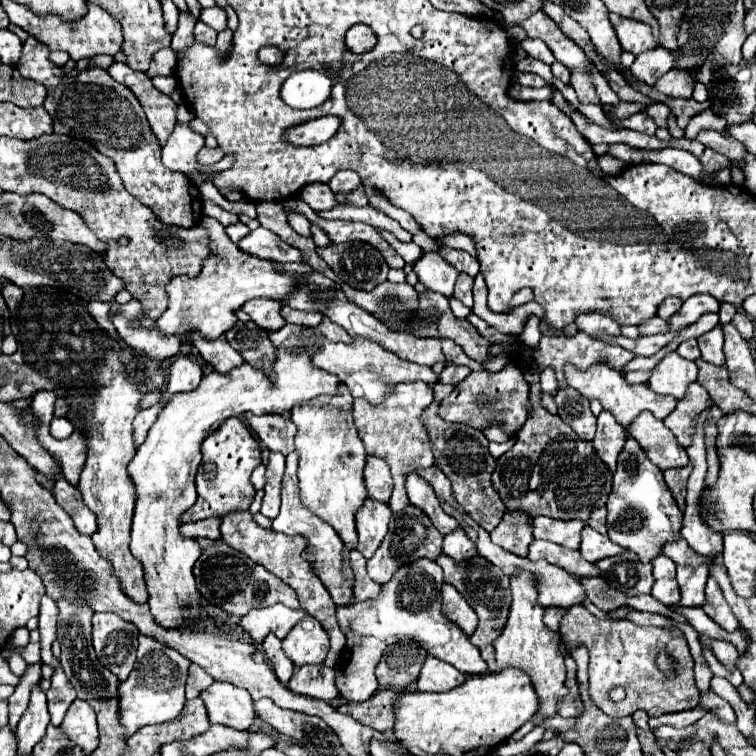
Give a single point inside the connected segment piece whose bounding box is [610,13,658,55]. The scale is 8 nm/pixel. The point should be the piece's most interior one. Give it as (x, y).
(634, 36)

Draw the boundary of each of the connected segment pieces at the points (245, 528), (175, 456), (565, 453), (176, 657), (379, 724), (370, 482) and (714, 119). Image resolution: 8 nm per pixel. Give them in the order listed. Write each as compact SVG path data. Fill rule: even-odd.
M236 511L236 513L224 515L224 517L222 517L220 531L222 531L222 541L224 541L224 543L228 543L232 549L244 553L244 555L250 557L254 563L262 565L266 571L274 573L276 577L280 577L286 585L290 585L290 587L296 591L302 609L304 609L308 615L312 615L314 619L318 619L320 625L324 627L324 631L328 633L330 649L324 665L335 668L340 661L340 651L344 649L346 635L340 631L338 621L336 621L336 603L332 603L332 597L330 597L328 591L324 589L322 581L314 575L310 563L302 557L302 553L306 551L308 541L306 541L302 535L290 537L290 535L284 535L284 533L276 533L274 529L262 529L260 525L254 523L250 511Z
M324 317L318 327L306 327L300 337L292 337L276 349L276 361L272 365L276 373L274 379L270 379L266 371L254 369L248 363L242 363L226 375L218 371L204 375L196 389L174 395L168 403L164 403L158 419L148 431L148 439L128 463L128 475L136 487L130 549L146 571L150 593L148 605L160 627L182 629L208 619L200 609L200 593L192 573L194 563L200 557L200 547L196 541L186 541L178 531L180 515L196 503L194 477L202 459L202 441L228 417L238 417L246 411L254 415L290 413L296 403L310 401L322 393L336 395L340 379L312 363L312 355L318 349L318 337L328 337L328 341L342 343L354 341L340 325Z
M538 385L538 395L534 395L532 389L534 413L516 433L516 445L498 459L492 483L508 511L522 509L530 517L548 515L554 519L582 519L588 523L590 511L606 505L612 489L612 473L596 455L590 441L578 439L558 415L546 413L540 405L540 395L542 389Z
M138 637L138 661L124 683L120 683L120 725L126 729L124 737L134 735L140 727L152 723L164 723L176 719L186 703L184 685L188 677L190 661L174 649L158 643L156 639Z
M378 691L376 695L372 695L368 701L362 703L344 703L338 705L336 711L352 715L356 721L376 729L376 731L390 731L392 723L394 723L394 709L392 703L398 697L400 691Z
M368 457L364 467L364 485L370 499L388 503L392 493L392 475L388 465L378 457Z
M706 109L706 111L700 111L696 113L688 127L686 127L686 137L688 139L694 139L702 129L716 129L716 131L724 131L726 129L726 119L716 115L712 109Z

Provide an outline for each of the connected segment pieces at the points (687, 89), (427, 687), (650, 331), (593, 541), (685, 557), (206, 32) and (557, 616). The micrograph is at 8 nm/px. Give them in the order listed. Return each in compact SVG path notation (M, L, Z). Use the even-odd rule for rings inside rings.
M670 69L666 75L662 75L662 79L654 87L660 93L672 95L672 97L692 97L694 83L696 79L692 75L684 75L684 71Z
M426 657L420 677L416 681L418 691L432 691L432 693L442 693L448 689L454 689L466 681L464 673L454 669L452 665L436 659L436 657Z
M656 315L656 317L646 319L644 323L640 323L638 331L640 331L640 335L654 335L654 333L666 333L666 327L668 327L666 321Z
M584 527L582 531L582 545L580 545L580 553L586 561L600 561L606 557L614 557L614 555L622 555L624 549L616 543L612 543L608 539L608 535L600 535L598 531L594 531L592 527Z
M680 537L678 541L674 543L666 543L662 547L662 555L670 557L676 565L686 565L686 567L700 567L700 565L708 565L708 559L702 559L702 557L696 557L694 551L688 547L688 543Z
M196 21L194 37L196 37L196 41L200 41L204 45L214 45L216 43L216 31L212 27L208 27L206 23L202 23L202 21Z
M544 609L544 623L546 623L546 627L548 627L550 631L554 631L554 633L560 635L560 619L562 619L566 613L568 613L568 611L548 611L548 609Z

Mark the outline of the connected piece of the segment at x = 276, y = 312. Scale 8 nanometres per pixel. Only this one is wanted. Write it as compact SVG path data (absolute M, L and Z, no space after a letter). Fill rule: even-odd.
M252 299L242 307L256 325L260 325L266 331L276 331L278 327L284 327L286 321L280 315L282 303L272 299Z

